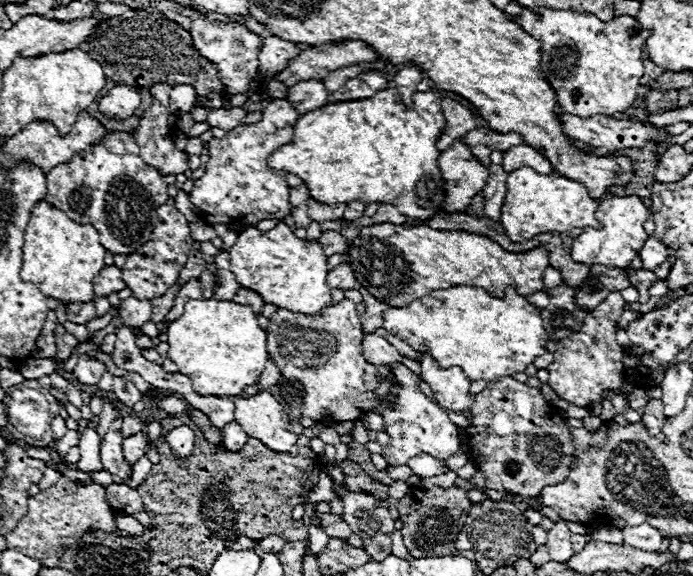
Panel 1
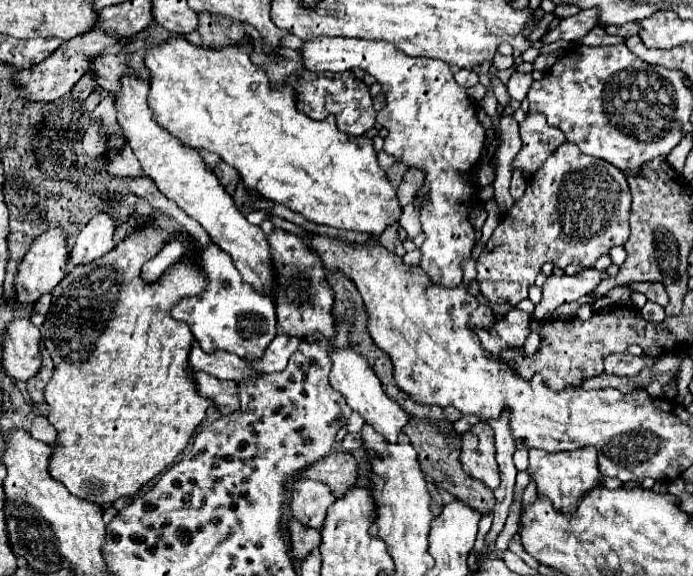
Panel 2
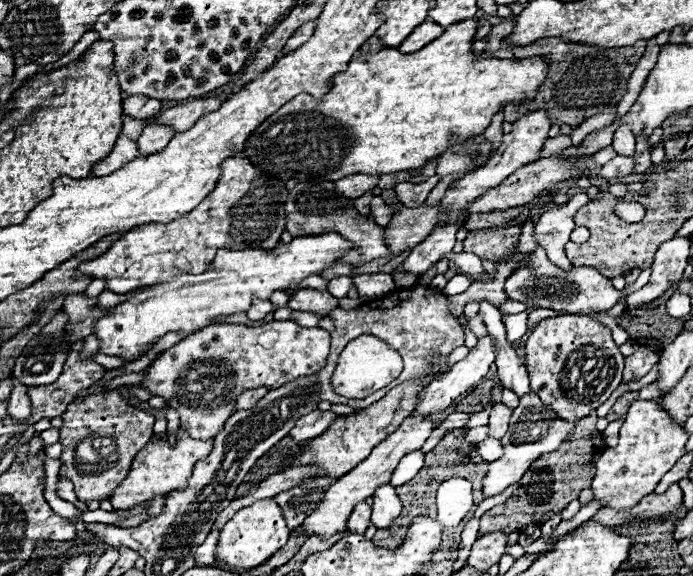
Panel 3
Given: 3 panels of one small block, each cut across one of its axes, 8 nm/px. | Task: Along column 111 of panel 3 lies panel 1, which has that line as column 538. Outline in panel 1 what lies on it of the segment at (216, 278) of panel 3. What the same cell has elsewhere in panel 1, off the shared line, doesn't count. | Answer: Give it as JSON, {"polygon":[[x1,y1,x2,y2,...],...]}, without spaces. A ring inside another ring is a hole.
{"polygon":[[474,286,434,290,404,308,388,308,382,328,416,352,430,352,440,368,462,368,470,380,476,380,472,382,472,394,480,394,486,388,486,380,494,382,524,372,536,356,546,352,548,342,540,310,526,296,516,294,514,288,506,288,504,298,494,298]]}

